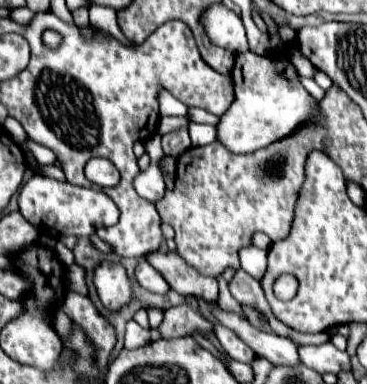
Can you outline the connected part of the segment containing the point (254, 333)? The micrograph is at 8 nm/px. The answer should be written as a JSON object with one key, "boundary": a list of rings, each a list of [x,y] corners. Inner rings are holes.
{"boundary":[[[218,302],[210,304],[212,306],[212,314],[216,316],[216,320],[230,328],[240,340],[244,340],[258,356],[270,360],[272,364],[284,364],[284,366],[292,366],[292,364],[298,364],[300,358],[298,358],[298,350],[296,350],[296,344],[288,338],[280,338],[276,334],[270,334],[270,332],[264,332],[256,326],[252,326],[246,318],[242,318],[240,314],[236,312],[228,312],[228,310],[222,310],[218,306]]]}

